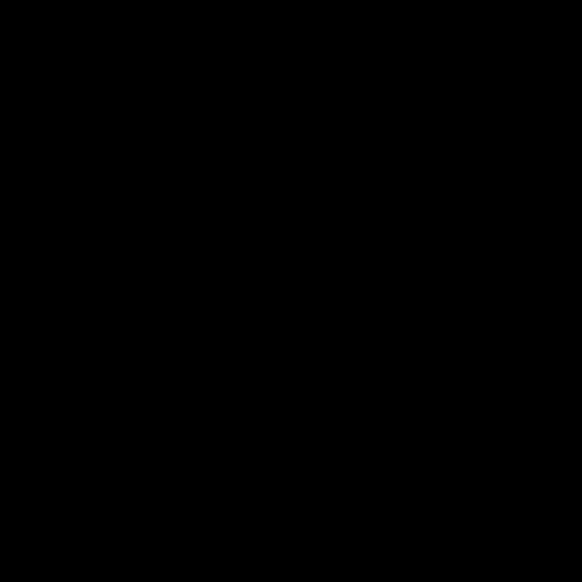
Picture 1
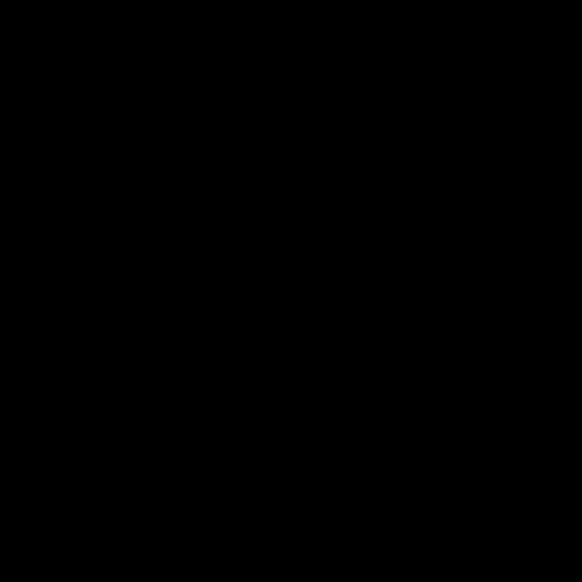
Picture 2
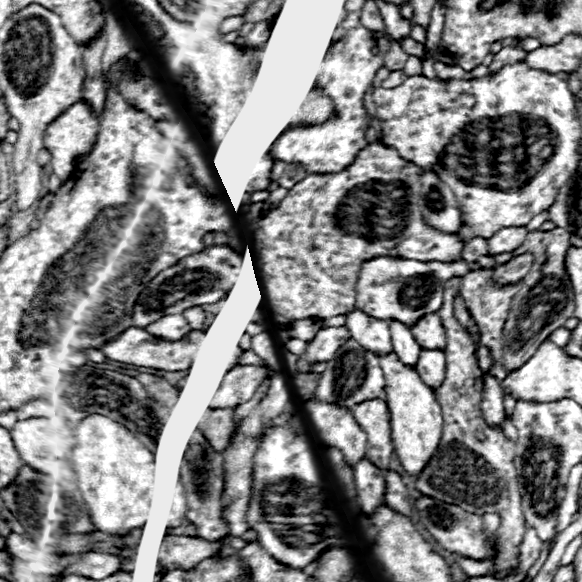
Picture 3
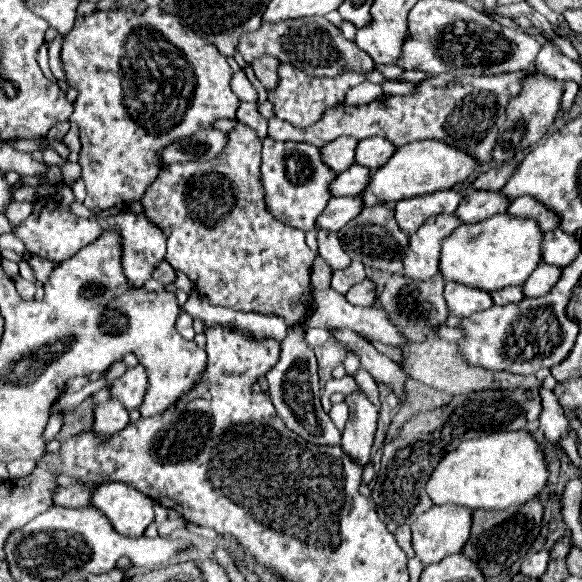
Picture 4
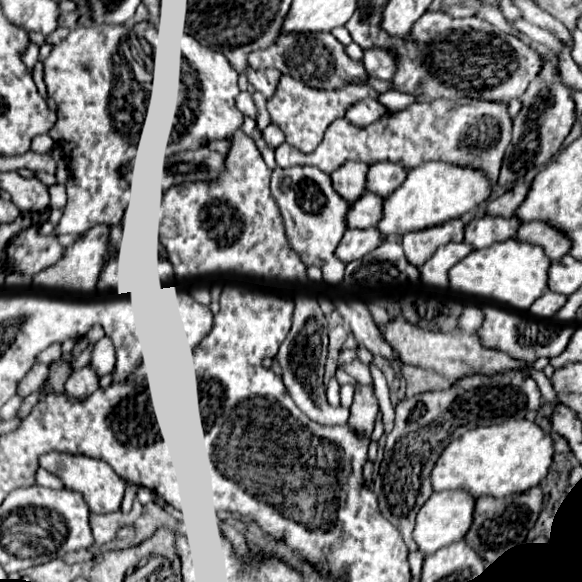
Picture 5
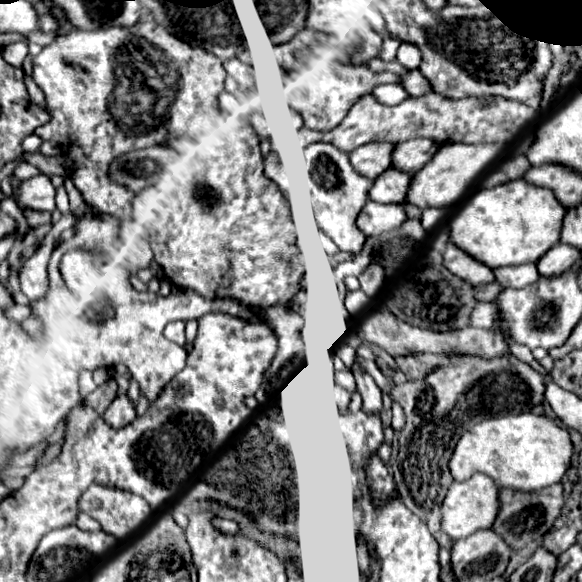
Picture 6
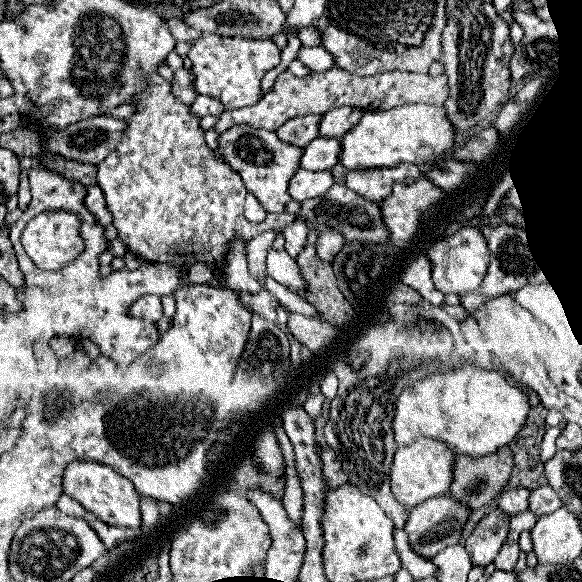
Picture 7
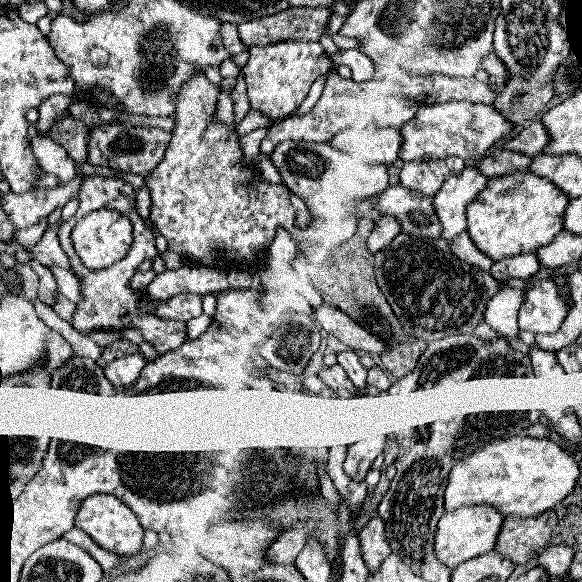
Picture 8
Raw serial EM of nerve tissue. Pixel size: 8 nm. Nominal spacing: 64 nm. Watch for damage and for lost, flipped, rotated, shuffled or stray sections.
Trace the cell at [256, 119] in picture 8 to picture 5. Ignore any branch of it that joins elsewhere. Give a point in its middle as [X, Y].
[276, 138]

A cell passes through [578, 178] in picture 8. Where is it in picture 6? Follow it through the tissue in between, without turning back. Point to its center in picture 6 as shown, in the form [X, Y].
[569, 189]

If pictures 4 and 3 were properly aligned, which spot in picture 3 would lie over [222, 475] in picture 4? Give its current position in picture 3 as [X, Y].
[105, 223]

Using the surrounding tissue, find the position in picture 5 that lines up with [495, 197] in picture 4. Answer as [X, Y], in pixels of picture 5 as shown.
[499, 226]

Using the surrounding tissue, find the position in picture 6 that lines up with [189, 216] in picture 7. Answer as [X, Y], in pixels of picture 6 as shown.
[227, 239]

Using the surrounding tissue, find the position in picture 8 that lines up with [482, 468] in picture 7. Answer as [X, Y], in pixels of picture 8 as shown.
[524, 530]

